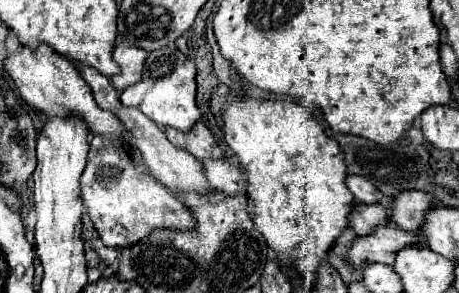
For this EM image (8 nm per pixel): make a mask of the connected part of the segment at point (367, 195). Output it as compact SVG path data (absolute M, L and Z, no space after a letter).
M348 175L346 177L346 187L352 191L354 201L356 203L380 203L384 199L384 195L370 185L370 181L366 181L366 177L358 177L358 175Z

